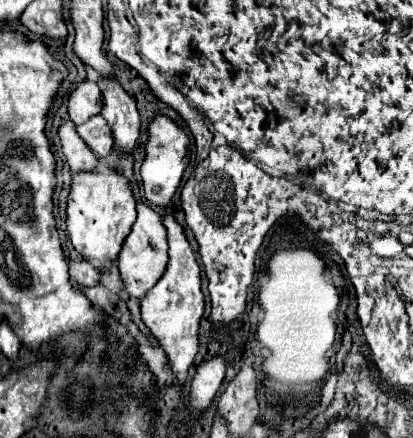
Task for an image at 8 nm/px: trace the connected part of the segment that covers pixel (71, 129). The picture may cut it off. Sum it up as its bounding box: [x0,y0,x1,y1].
[57,120,97,172]

